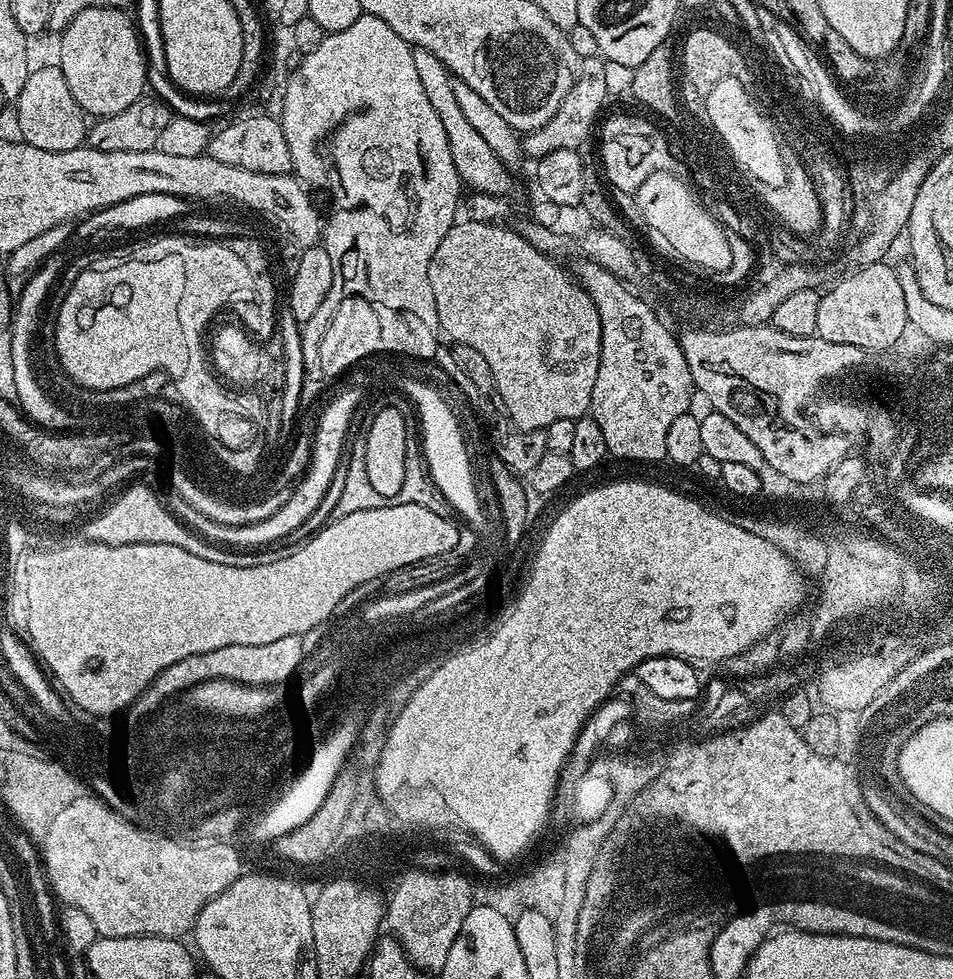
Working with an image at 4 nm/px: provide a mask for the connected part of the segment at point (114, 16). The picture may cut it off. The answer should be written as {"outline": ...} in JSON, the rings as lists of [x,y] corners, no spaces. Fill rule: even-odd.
{"outline":[[[118,8],[82,10],[59,33],[60,60],[58,67],[74,94],[74,102],[92,118],[118,114],[130,102],[145,95],[148,65],[140,43],[140,33],[133,17]]]}

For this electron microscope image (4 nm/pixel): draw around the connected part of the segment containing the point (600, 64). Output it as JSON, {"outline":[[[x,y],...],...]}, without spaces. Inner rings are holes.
{"outline":[[[586,56],[580,64],[580,73],[577,75],[567,98],[562,102],[559,110],[544,127],[527,133],[522,140],[523,153],[532,160],[537,160],[560,149],[574,149],[579,151],[582,144],[593,135],[600,110],[609,99],[605,81],[605,61],[599,56]]]}

